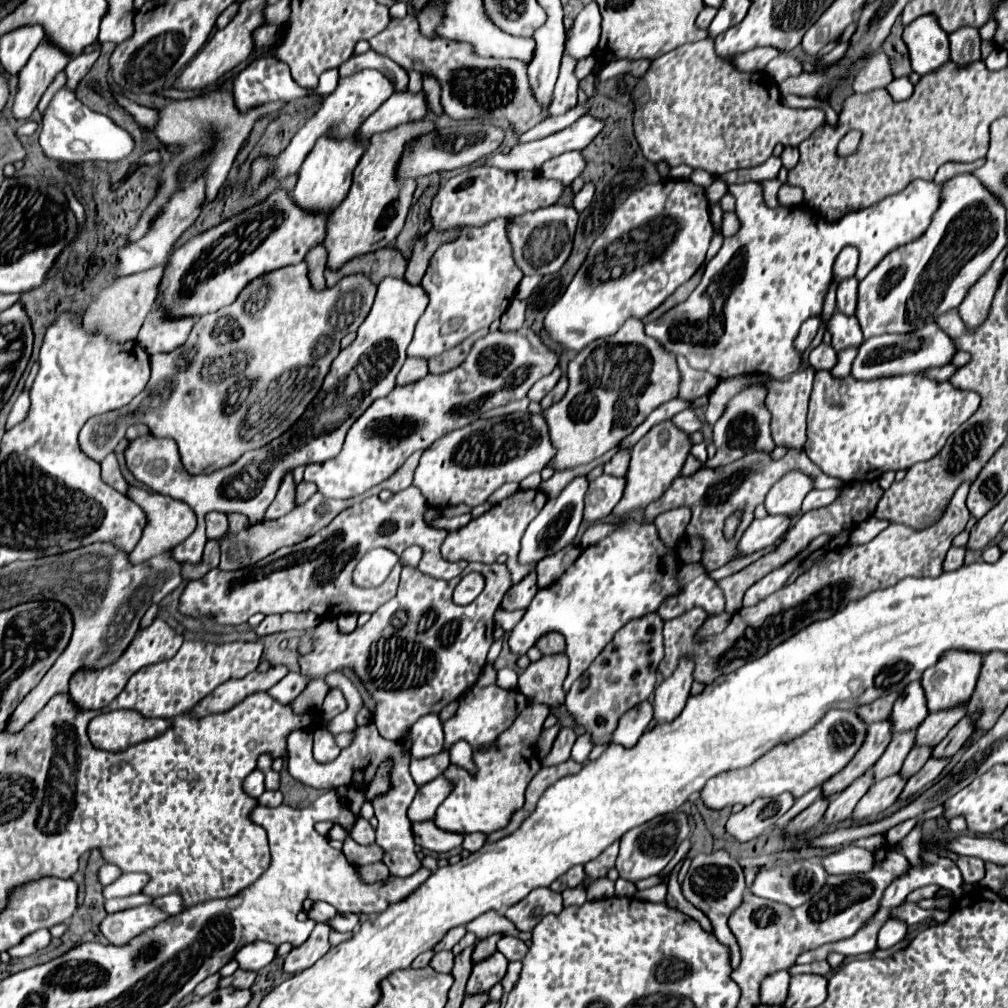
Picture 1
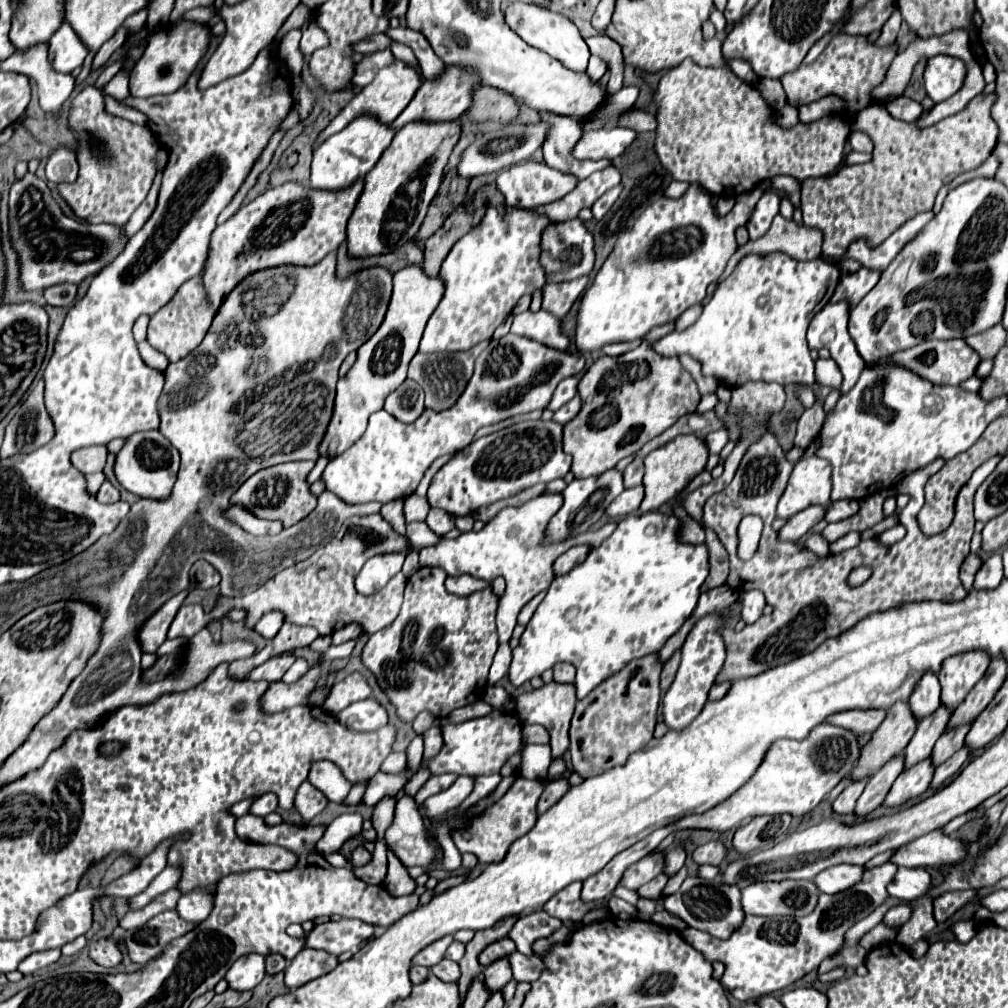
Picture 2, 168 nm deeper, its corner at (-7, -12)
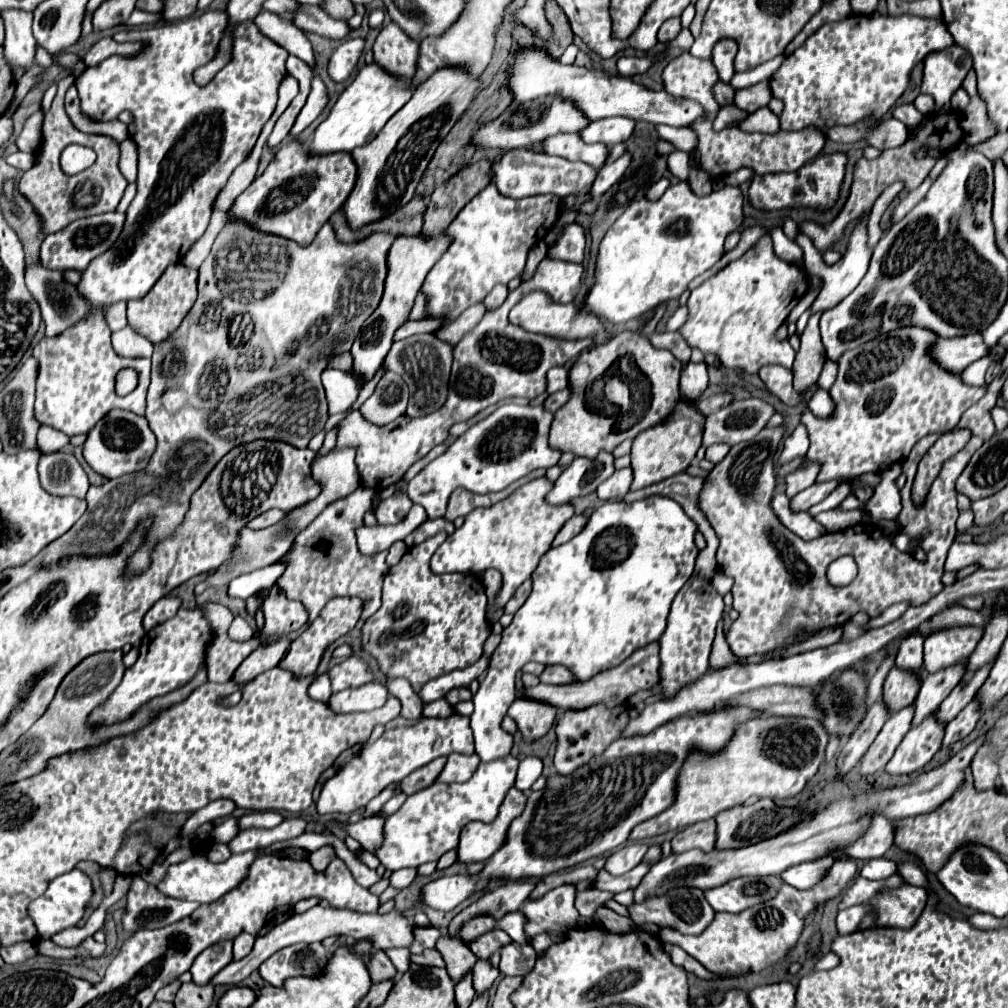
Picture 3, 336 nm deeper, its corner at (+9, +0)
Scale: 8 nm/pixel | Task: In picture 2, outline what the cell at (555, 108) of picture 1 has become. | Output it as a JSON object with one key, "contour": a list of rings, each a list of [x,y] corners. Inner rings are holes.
{"contour":[[[512,3],[506,9],[506,25],[518,33],[528,45],[552,55],[554,59],[558,59],[564,67],[572,69],[572,71],[586,71],[588,59],[590,59],[590,51],[586,41],[582,39],[580,31],[576,29],[576,25],[564,17],[562,13],[554,13],[548,11],[544,7],[536,7],[536,5],[526,5],[526,3]]]}

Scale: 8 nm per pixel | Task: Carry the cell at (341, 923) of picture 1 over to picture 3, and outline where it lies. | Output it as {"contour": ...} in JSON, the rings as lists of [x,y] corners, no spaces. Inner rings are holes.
{"contour":[[[316,905],[316,907],[308,909],[306,913],[290,915],[284,923],[272,927],[264,937],[256,937],[252,953],[248,957],[240,959],[240,961],[232,961],[228,967],[224,967],[212,979],[212,985],[218,985],[218,983],[236,985],[236,983],[244,981],[252,971],[256,971],[276,951],[280,951],[280,949],[284,949],[288,945],[294,945],[294,943],[316,943],[316,941],[322,941],[322,939],[334,937],[334,935],[346,935],[346,937],[352,937],[356,941],[370,939],[376,949],[410,947],[414,943],[414,923],[410,919],[406,919],[404,915],[400,915],[398,911],[378,915],[378,913],[358,913],[358,911],[350,911],[350,909],[334,909],[334,907]]]}

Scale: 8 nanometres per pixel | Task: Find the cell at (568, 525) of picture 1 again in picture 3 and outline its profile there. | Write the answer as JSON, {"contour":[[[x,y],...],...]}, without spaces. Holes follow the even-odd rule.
{"contour":[[[600,451],[596,459],[576,457],[564,473],[554,481],[552,491],[546,495],[548,505],[572,503],[582,495],[590,495],[596,487],[614,473],[614,457],[612,453]]]}

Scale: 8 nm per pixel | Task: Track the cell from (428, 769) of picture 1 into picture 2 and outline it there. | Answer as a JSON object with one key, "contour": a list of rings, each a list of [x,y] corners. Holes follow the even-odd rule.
{"contour":[[[444,775],[444,777],[430,777],[424,785],[422,785],[422,789],[418,791],[418,795],[414,797],[414,801],[420,805],[420,803],[424,803],[428,797],[432,797],[432,795],[436,795],[436,793],[440,793],[440,791],[444,791],[444,789],[448,789],[452,783],[456,781],[456,777],[454,775]]]}

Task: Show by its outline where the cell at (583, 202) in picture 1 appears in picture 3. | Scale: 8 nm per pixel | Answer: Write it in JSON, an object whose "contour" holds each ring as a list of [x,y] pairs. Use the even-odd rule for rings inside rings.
{"contour":[[[624,153],[624,155],[622,155],[620,159],[616,159],[614,163],[604,165],[604,167],[598,171],[598,175],[596,175],[596,185],[592,185],[592,193],[588,193],[588,197],[590,197],[590,199],[598,199],[600,195],[604,195],[606,189],[610,189],[610,187],[624,175],[628,163],[630,163],[630,155]]]}

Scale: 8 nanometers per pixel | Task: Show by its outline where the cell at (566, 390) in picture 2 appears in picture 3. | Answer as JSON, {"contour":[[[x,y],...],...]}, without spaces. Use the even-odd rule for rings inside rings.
{"contour":[[[552,367],[548,371],[548,387],[546,393],[556,393],[568,387],[568,369],[566,367]]]}

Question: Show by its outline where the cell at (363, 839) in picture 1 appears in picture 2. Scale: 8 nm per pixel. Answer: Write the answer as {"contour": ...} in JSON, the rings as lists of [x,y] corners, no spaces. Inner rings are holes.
{"contour":[[[358,845],[350,855],[350,867],[360,867],[370,861],[370,851],[366,851],[362,845]]]}

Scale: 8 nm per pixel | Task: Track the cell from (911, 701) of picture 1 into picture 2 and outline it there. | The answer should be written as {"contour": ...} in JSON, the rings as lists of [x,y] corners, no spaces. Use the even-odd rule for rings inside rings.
{"contour":[[[924,673],[910,695],[910,707],[916,719],[922,719],[938,709],[940,705],[940,683],[934,673]]]}

